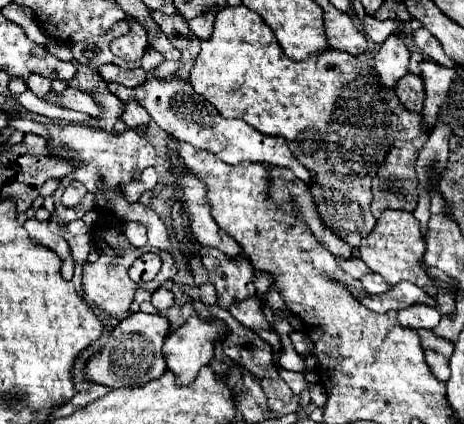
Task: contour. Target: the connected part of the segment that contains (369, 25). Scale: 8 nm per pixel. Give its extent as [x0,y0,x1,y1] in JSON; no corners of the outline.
[361,16,403,44]

